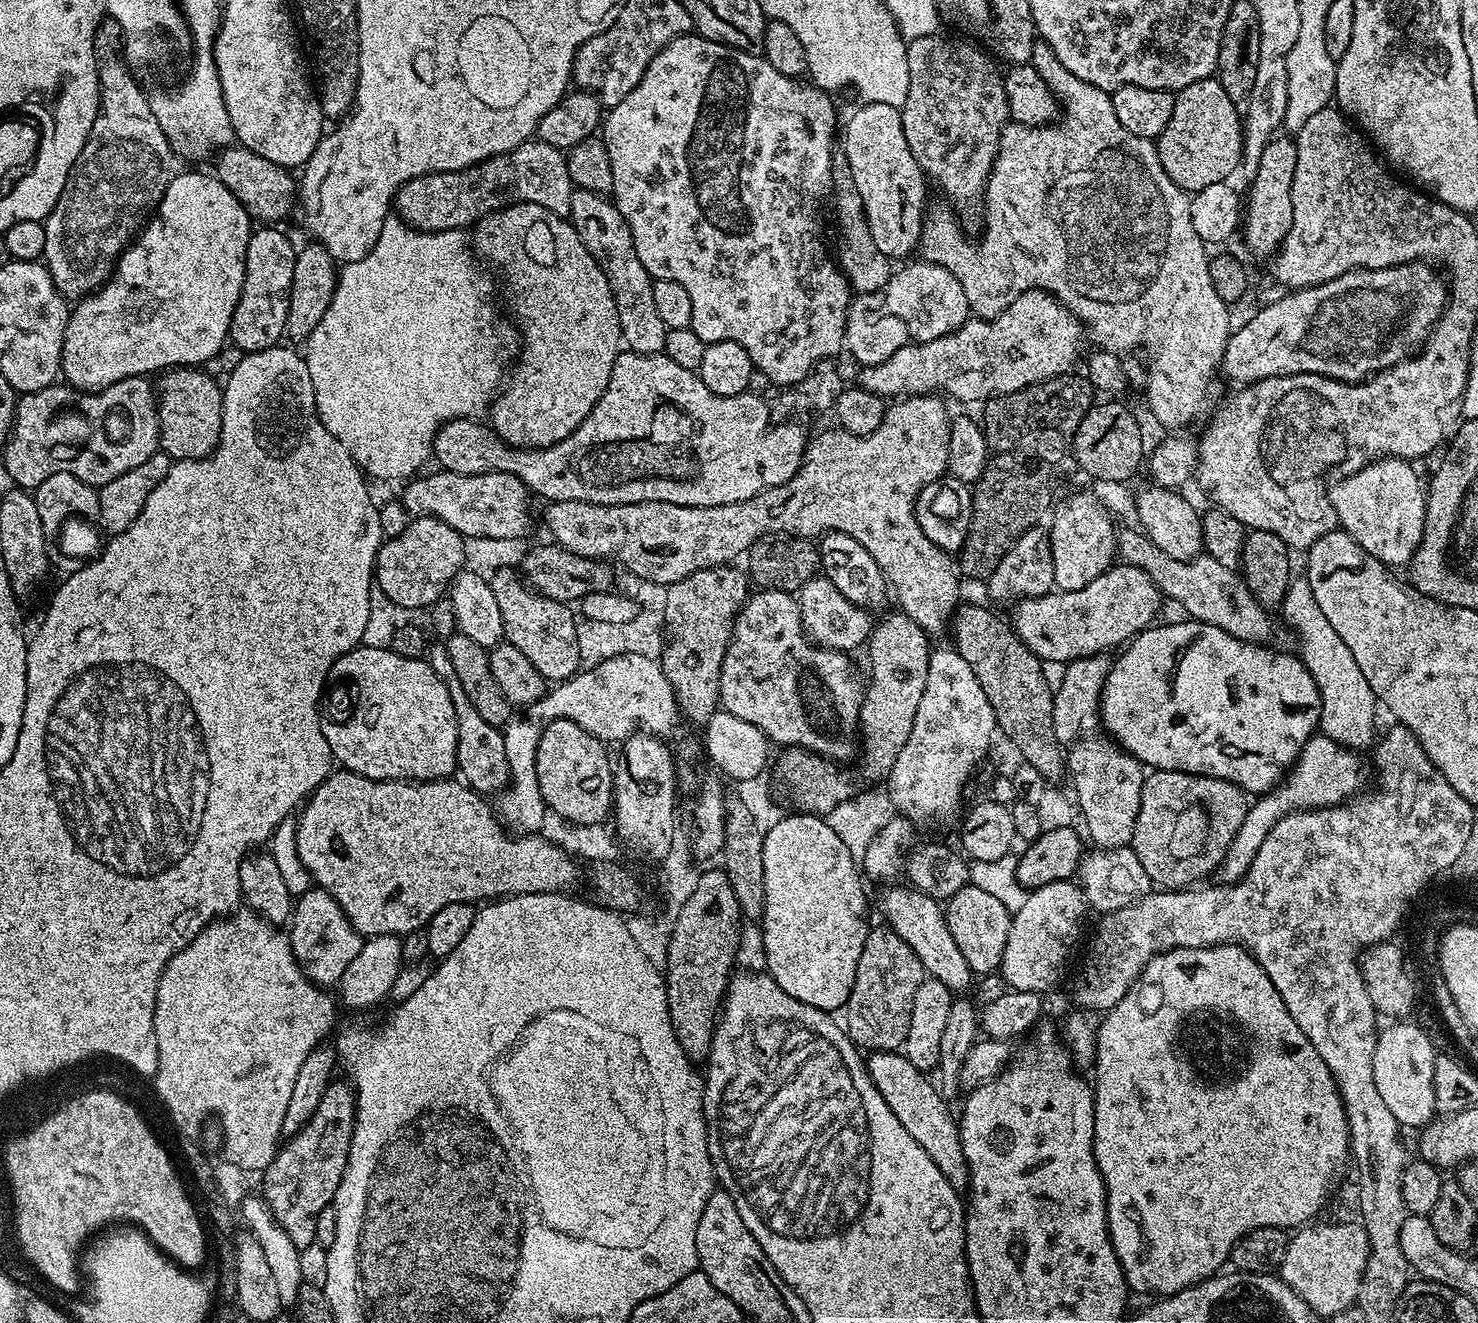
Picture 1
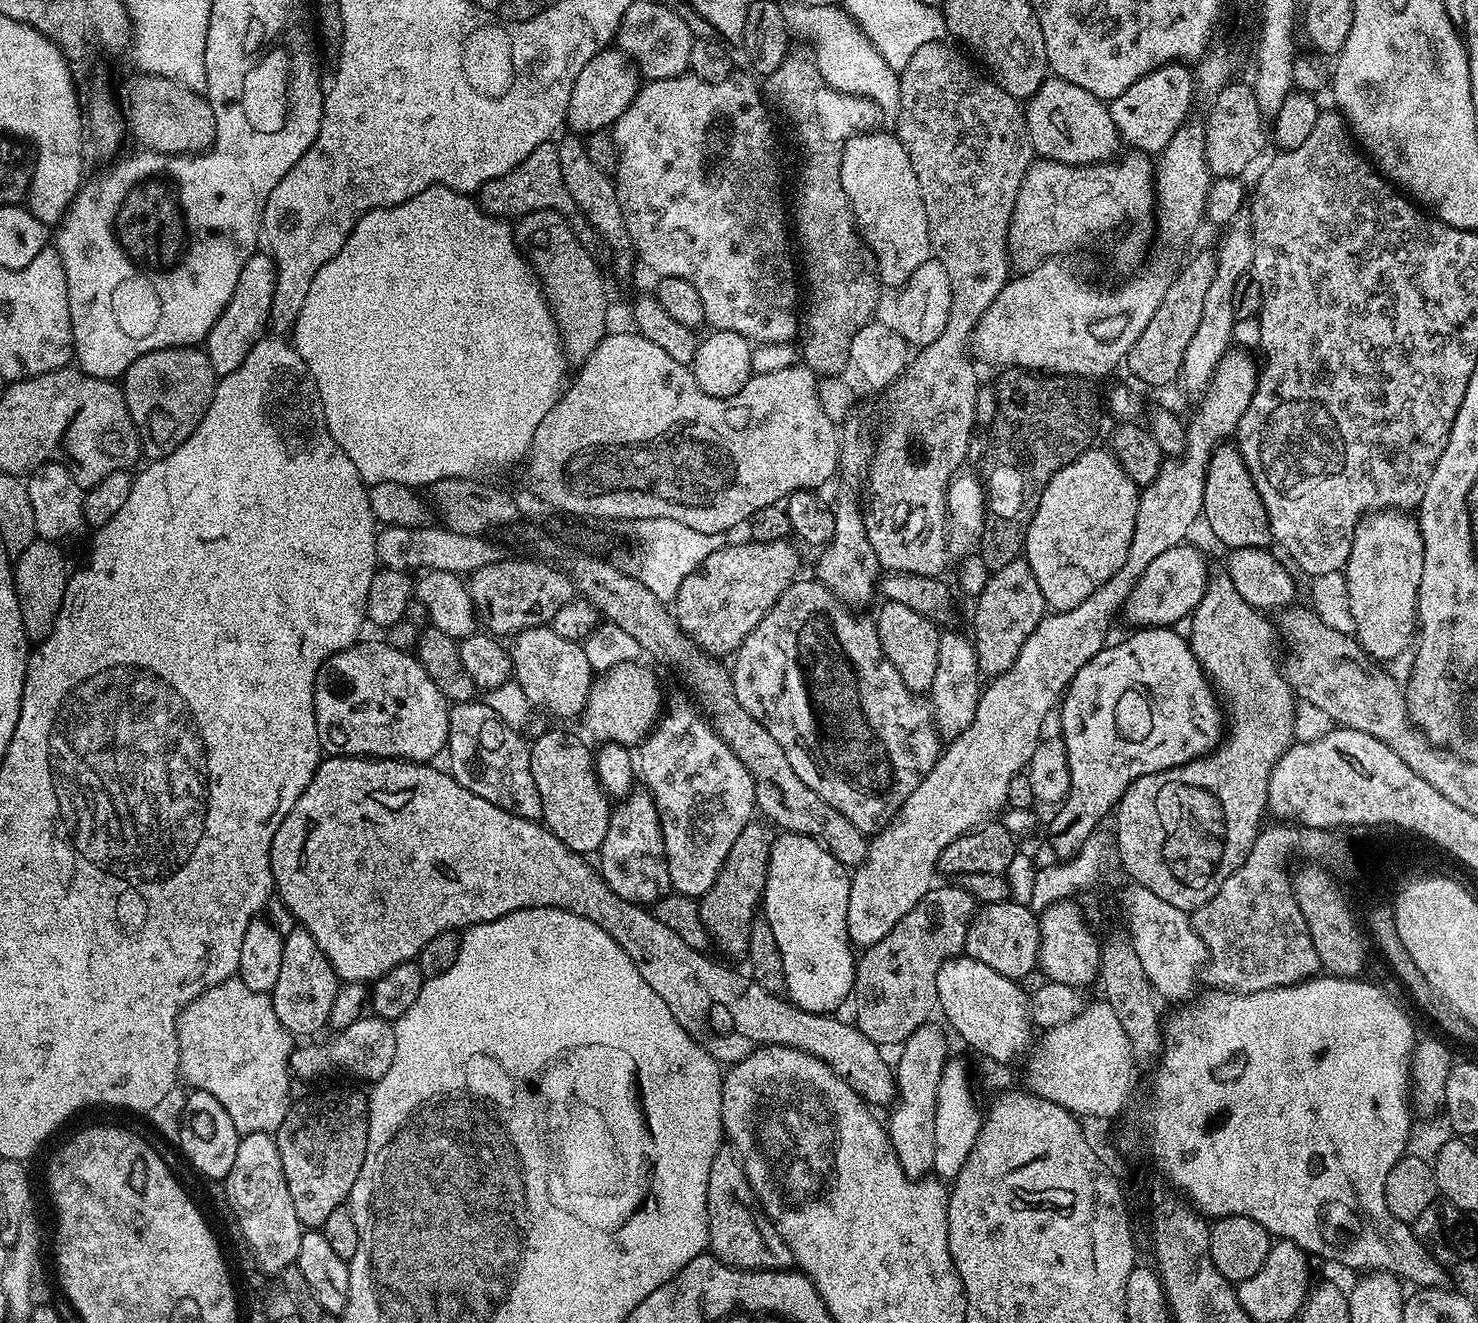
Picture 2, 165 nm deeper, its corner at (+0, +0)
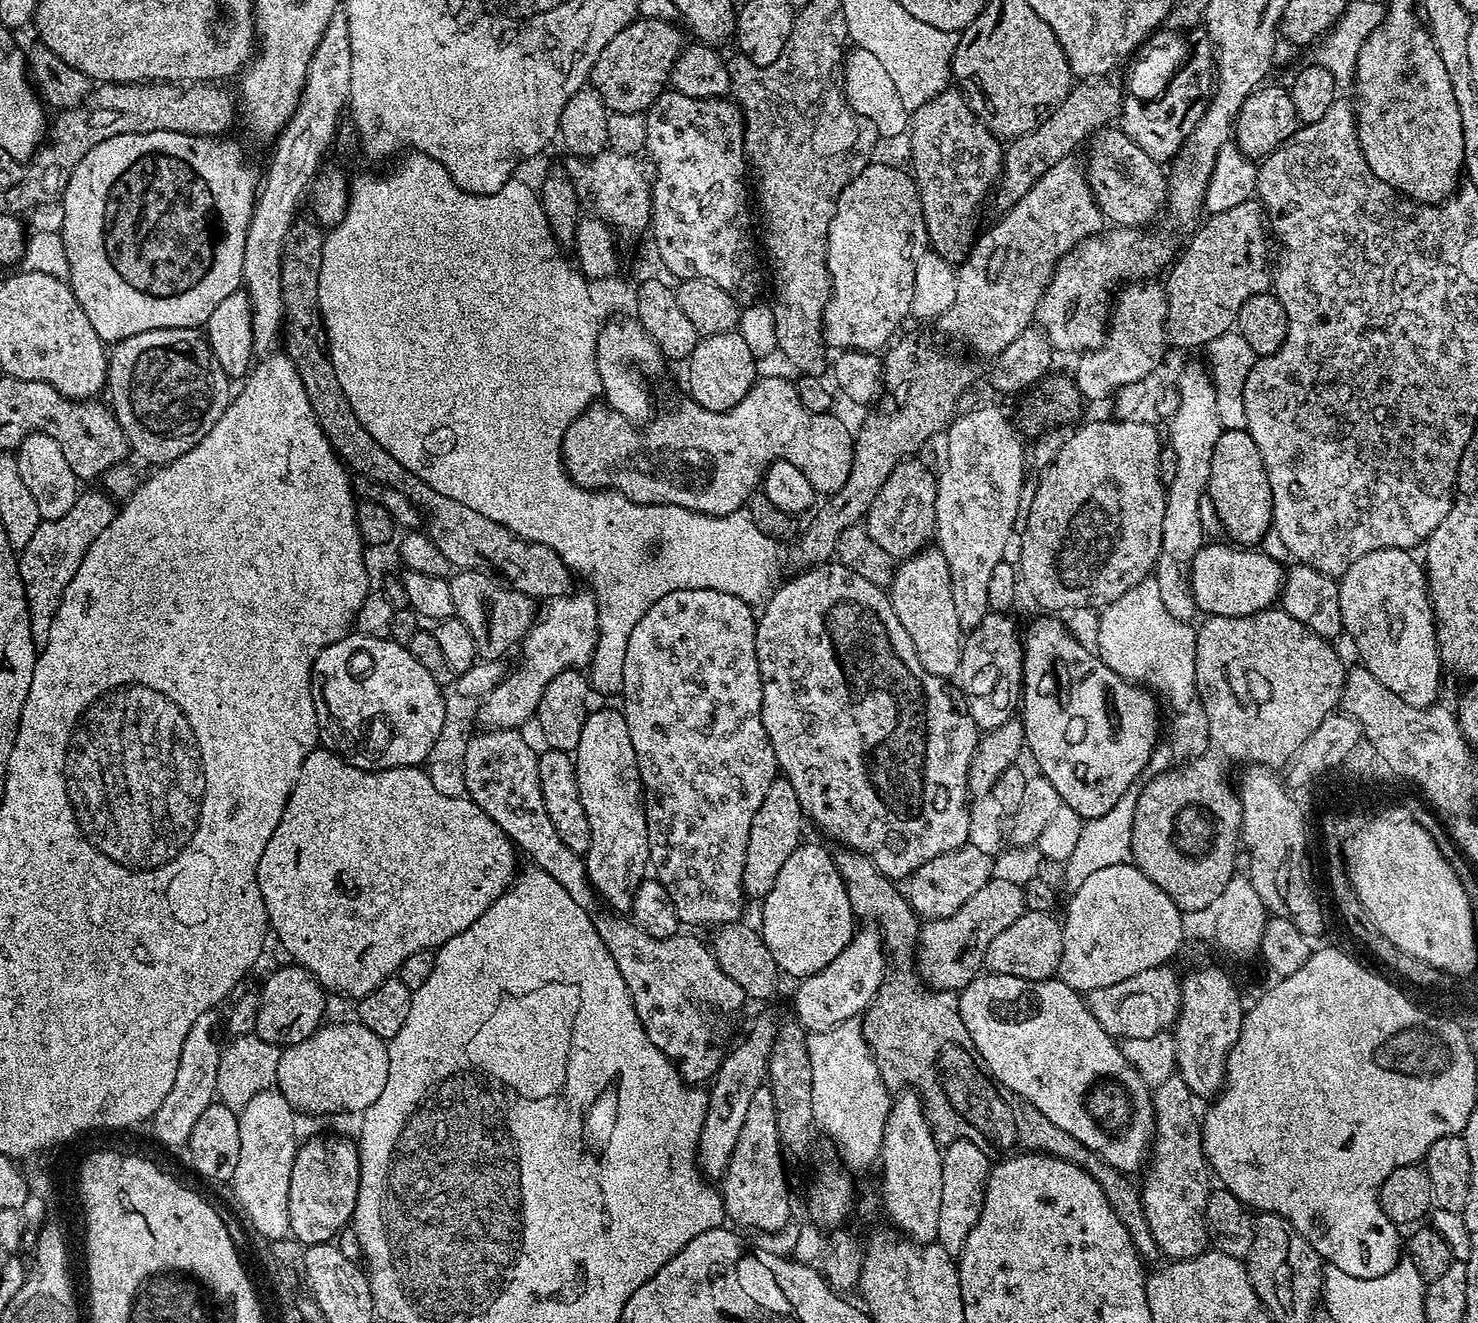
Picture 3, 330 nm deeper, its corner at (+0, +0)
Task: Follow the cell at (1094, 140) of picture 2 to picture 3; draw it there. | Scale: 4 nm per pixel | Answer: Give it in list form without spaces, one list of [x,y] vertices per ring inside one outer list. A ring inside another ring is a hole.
[[[1107,126],[1092,133],[1087,141],[1086,175],[1092,196],[1105,221],[1121,228],[1144,228],[1156,215],[1161,215],[1168,198],[1166,172],[1161,161],[1150,158],[1119,127]]]

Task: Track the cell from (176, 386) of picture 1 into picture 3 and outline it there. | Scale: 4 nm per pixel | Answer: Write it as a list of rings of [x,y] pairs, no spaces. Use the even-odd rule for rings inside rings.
[[[194,328],[146,330],[119,341],[113,348],[116,349],[111,349],[108,358],[106,396],[109,396],[107,399],[116,421],[126,434],[129,449],[151,466],[163,466],[182,458],[186,450],[194,450],[194,446],[210,434],[214,422],[222,418],[230,399],[230,378],[222,366],[218,366],[218,358],[214,358],[210,350],[207,335]]]

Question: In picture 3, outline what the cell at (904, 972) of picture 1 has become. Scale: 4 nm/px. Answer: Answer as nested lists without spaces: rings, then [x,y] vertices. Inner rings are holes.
[[[993,879],[986,882],[986,886],[982,886],[982,890],[977,890],[954,914],[950,914],[946,918],[927,921],[921,927],[918,948],[919,963],[920,960],[924,963],[923,979],[937,992],[959,993],[971,980],[981,975],[990,942],[994,942],[994,938],[998,938],[998,934],[1002,934],[1002,930],[1006,930],[1006,926],[1018,922],[1018,918],[1022,918],[1025,911],[1023,887],[1014,882]]]

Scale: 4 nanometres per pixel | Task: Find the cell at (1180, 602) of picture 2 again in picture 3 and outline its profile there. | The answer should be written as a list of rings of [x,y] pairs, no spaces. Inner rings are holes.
[[[1205,543],[1204,547],[1198,550],[1198,554],[1194,554],[1190,565],[1190,587],[1197,609],[1208,616],[1245,616],[1273,607],[1281,595],[1284,584],[1285,569],[1281,561],[1270,558],[1262,550],[1249,550],[1247,547],[1225,543]]]

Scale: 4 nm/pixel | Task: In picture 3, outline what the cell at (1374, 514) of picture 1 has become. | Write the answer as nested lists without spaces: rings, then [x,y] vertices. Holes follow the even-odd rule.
[[[1383,548],[1364,554],[1339,579],[1343,631],[1360,651],[1359,663],[1386,690],[1415,708],[1431,708],[1440,696],[1440,649],[1431,610],[1427,573],[1409,549]]]

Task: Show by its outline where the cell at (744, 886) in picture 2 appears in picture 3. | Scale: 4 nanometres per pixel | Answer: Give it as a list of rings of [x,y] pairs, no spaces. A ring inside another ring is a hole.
[[[783,778],[770,782],[770,790],[766,790],[766,798],[762,798],[762,806],[758,806],[758,814],[754,814],[754,822],[750,822],[750,838],[746,844],[746,866],[742,870],[742,886],[745,897],[762,898],[770,894],[774,881],[786,863],[786,858],[794,854],[794,850],[802,843],[800,831],[806,825],[805,814],[798,802],[798,794],[794,794],[794,786]]]

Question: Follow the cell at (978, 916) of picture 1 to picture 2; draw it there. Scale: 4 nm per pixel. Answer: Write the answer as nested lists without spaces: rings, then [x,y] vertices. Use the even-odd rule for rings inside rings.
[[[1015,902],[983,905],[972,917],[964,943],[964,952],[970,958],[1017,982],[1038,968],[1039,950],[1040,917],[1029,905]]]

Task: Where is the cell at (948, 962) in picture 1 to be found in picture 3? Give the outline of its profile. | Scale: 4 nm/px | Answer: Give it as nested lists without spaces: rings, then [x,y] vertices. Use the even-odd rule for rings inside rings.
[[[981,974],[976,979],[971,980],[967,986],[959,993],[960,1013],[962,1022],[966,1022],[966,1030],[970,1030],[970,1038],[974,1038],[974,1046],[978,1046],[978,1054],[988,1067],[988,1073],[1002,1086],[1006,1086],[1014,1094],[1018,1094],[1026,1102],[1033,1104],[1058,1130],[1066,1130],[1066,1134],[1074,1134],[1082,1146],[1097,1152],[1103,1160],[1110,1162],[1120,1172],[1133,1174],[1145,1167],[1146,1157],[1152,1147],[1152,1141],[1156,1135],[1156,1111],[1152,1105],[1153,1089],[1140,1077],[1140,1072],[1122,1054],[1117,1037],[1110,1035],[1106,1030],[1102,1030],[1102,1022],[1094,1018],[1094,1014],[1088,1008],[1088,1001],[1081,993],[1072,989],[1066,982],[1059,978],[1051,980],[1027,980],[1026,978],[1014,978],[1013,976],[998,976],[995,974]]]

